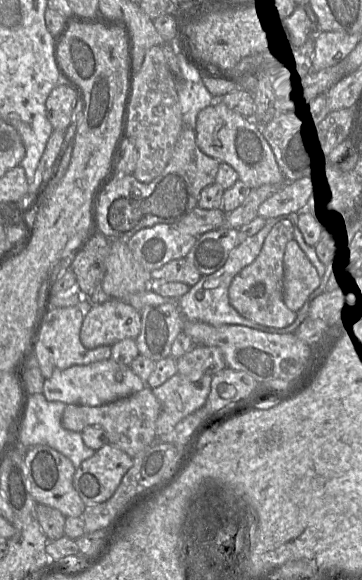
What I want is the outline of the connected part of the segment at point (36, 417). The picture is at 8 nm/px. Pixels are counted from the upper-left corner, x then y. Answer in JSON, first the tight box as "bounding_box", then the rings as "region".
{"bounding_box":[16,393,96,468],"region":[[[27,393],[25,410],[18,424],[16,435],[17,440],[21,443],[20,447],[48,445],[69,458],[77,468],[84,460],[92,457],[96,451],[85,445],[81,432],[70,431],[62,426],[61,418],[65,408],[65,403],[48,401],[42,393]]]}

